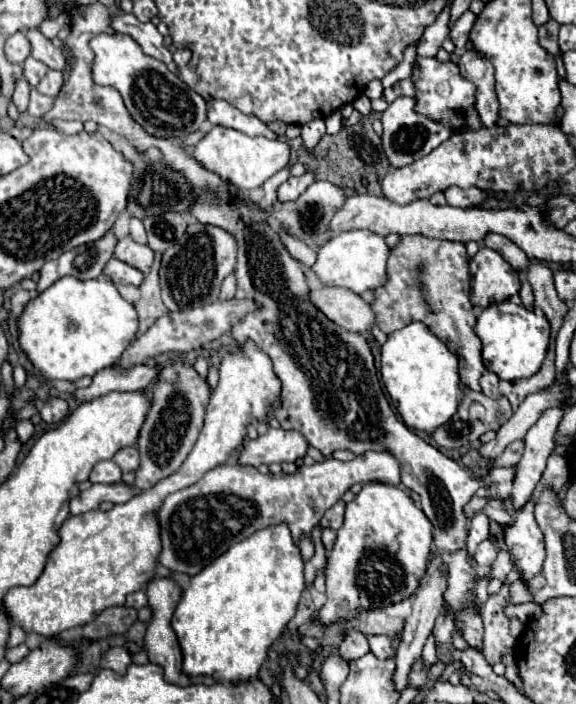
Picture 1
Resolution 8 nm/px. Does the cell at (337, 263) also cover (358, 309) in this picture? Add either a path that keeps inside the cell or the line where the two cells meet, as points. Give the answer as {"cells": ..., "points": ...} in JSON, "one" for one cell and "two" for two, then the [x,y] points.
{"cells":"two","points":[[319,286],[348,288],[349,290],[356,292],[357,294],[365,296]]}

